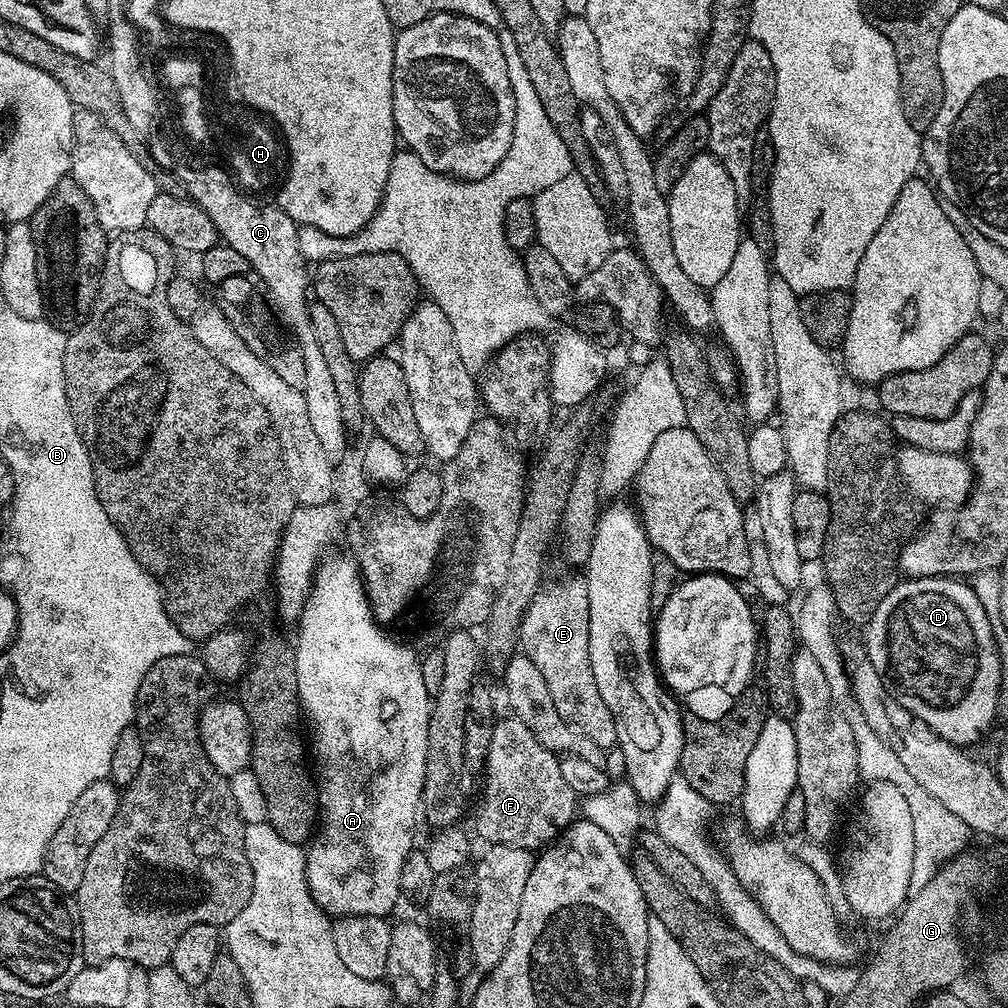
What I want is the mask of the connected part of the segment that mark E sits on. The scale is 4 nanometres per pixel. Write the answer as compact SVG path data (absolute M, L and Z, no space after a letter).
M583 575L572 576L569 580L556 580L553 584L545 583L524 615L520 624L519 647L523 655L538 666L542 678L546 678L546 686L550 690L550 698L554 698L554 706L558 714L577 732L586 734L598 746L608 750L616 744L616 723L602 698L598 694L598 686L594 682L594 670L590 666L590 598L588 597L588 581Z

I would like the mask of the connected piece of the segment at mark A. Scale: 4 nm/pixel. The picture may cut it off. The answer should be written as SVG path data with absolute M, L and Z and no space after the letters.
M344 554L344 556L332 556L320 561L320 566L316 570L315 576L312 577L312 589L308 592L308 597L304 603L304 608L300 612L298 627L300 633L296 636L294 647L296 650L296 669L298 670L298 694L300 695L300 707L303 715L312 723L312 740L310 736L310 756L314 761L314 780L318 785L318 831L313 835L310 843L306 848L306 855L304 857L304 877L308 879L308 888L312 891L312 897L324 913L329 917L339 918L341 916L382 916L387 917L388 911L395 906L396 903L401 903L402 897L400 895L400 879L402 878L402 862L406 862L406 858L413 852L414 844L412 844L412 827L416 824L416 816L418 820L418 813L421 811L422 805L420 802L420 795L422 794L422 786L424 785L424 775L426 774L426 734L430 730L430 718L432 717L432 700L429 697L426 685L422 683L422 670L420 669L420 656L417 653L412 653L410 649L404 644L399 644L392 636L387 636L385 629L377 624L375 616L372 615L372 606L368 603L368 594L364 590L364 581L360 578L360 569L356 566L356 561L352 559L351 555Z

